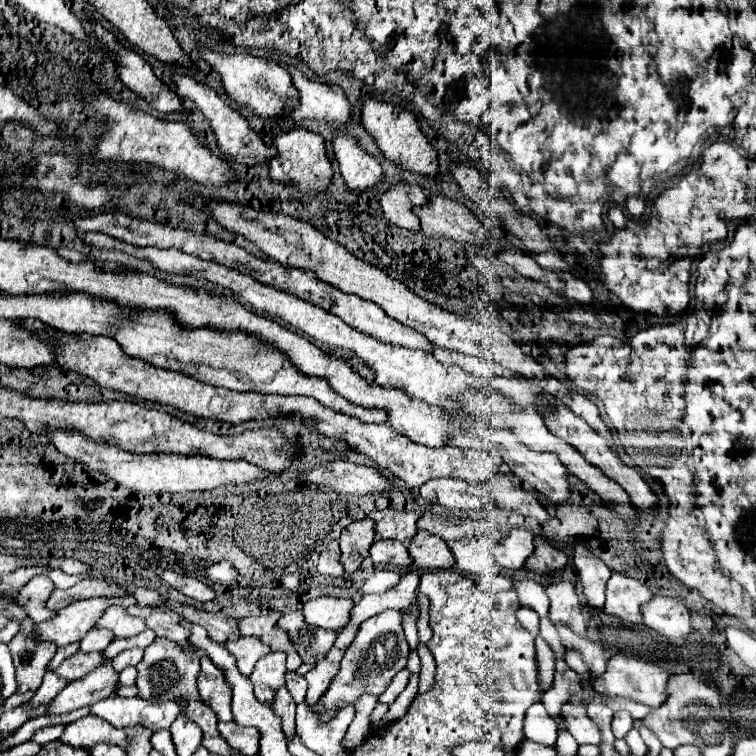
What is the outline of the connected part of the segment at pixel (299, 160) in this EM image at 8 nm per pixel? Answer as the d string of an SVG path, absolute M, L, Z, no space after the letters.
M290 129L290 131L280 131L278 137L274 137L274 147L276 147L276 157L270 159L270 177L280 183L290 183L300 187L302 193L314 193L322 191L330 179L332 179L332 167L324 151L324 139L310 131L310 129Z

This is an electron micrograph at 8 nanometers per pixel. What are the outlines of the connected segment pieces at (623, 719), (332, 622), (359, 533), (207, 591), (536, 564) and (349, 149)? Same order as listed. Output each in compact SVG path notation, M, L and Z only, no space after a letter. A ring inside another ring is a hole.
M628 711L616 713L614 719L612 719L612 731L614 731L614 737L626 737L626 733L632 729L632 723L634 723L634 719L630 717Z
M316 597L304 603L304 617L308 625L318 625L322 629L340 631L350 617L350 609L354 607L352 599L342 597Z
M360 519L350 523L342 535L340 535L340 549L342 549L342 565L348 573L356 571L360 567L360 563L368 557L368 549L374 541L376 533L372 531L372 519ZM352 553L358 553L358 559L352 557Z
M188 577L188 585L180 585L180 593L184 593L186 597L192 597L196 601L210 601L216 597L214 589L210 589L208 585L204 585L202 581Z
M536 537L534 539L534 553L526 559L524 567L530 571L554 571L554 569L562 569L568 561L568 555L560 549L554 549L544 537Z
M346 129L336 131L332 145L334 145L334 157L340 165L340 173L350 191L378 185L382 175L380 163L374 159L374 155L366 153Z

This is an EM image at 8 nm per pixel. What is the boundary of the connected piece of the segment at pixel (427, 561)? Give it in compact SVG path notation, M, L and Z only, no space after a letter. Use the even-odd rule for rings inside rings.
M418 531L412 537L408 545L408 553L414 559L416 569L452 569L454 567L454 559L448 545L438 535L432 535L426 531Z

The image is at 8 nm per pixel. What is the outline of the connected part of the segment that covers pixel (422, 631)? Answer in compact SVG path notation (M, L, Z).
M418 593L418 605L420 605L420 619L418 619L418 635L422 643L428 643L428 639L432 637L432 629L428 625L428 617L426 617L426 601L428 597L424 593Z

